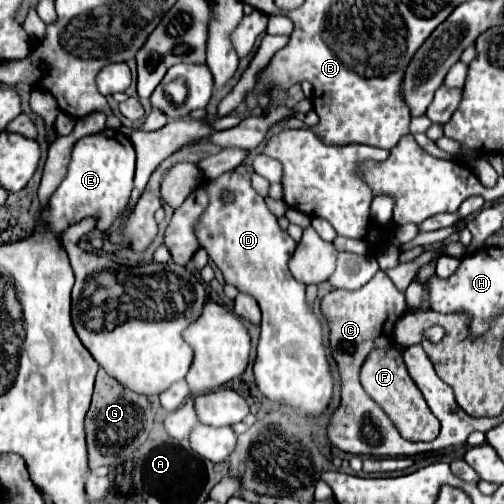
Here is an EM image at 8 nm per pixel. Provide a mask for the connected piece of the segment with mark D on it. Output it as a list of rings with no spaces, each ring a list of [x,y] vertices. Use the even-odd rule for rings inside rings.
[[[240,164],[238,168],[220,174],[214,180],[204,180],[200,186],[206,186],[206,194],[210,194],[210,202],[202,218],[198,218],[198,226],[194,234],[198,234],[200,246],[208,252],[210,260],[220,268],[224,282],[236,286],[240,292],[246,292],[256,298],[262,310],[262,332],[258,342],[258,356],[254,362],[254,376],[260,392],[272,402],[282,402],[290,408],[296,408],[302,416],[320,416],[332,398],[332,376],[326,360],[326,350],[322,344],[322,328],[318,318],[306,308],[306,286],[296,282],[288,270],[288,260],[296,248],[296,242],[280,228],[278,218],[268,210],[264,198],[256,194],[250,186],[252,166]],[[222,190],[234,190],[234,202],[224,204],[218,196]]]

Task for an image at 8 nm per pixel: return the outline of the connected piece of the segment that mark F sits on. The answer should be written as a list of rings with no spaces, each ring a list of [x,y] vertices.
[[[394,346],[390,350],[374,350],[368,360],[362,366],[362,374],[360,374],[360,382],[364,386],[364,390],[382,406],[382,410],[392,418],[392,422],[396,424],[398,432],[402,438],[406,440],[414,440],[414,442],[430,442],[438,436],[440,432],[440,422],[438,418],[434,418],[434,414],[430,412],[426,400],[422,398],[420,390],[416,388],[416,384],[412,382],[412,378],[406,372],[406,366],[400,358],[402,348]]]

